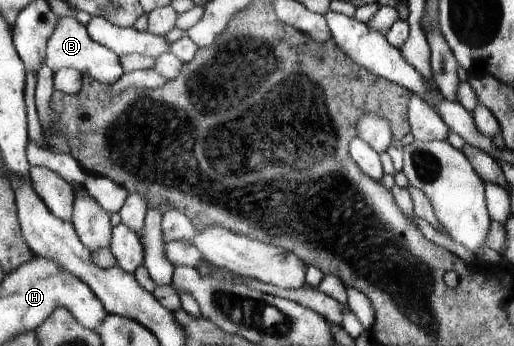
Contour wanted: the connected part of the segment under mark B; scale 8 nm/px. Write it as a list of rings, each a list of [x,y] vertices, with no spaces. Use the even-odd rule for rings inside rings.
[[[61,17],[55,33],[51,36],[47,62],[57,73],[61,68],[76,68],[82,76],[90,75],[101,83],[115,85],[127,72],[124,72],[120,55],[109,46],[94,40],[87,25],[76,17]]]

